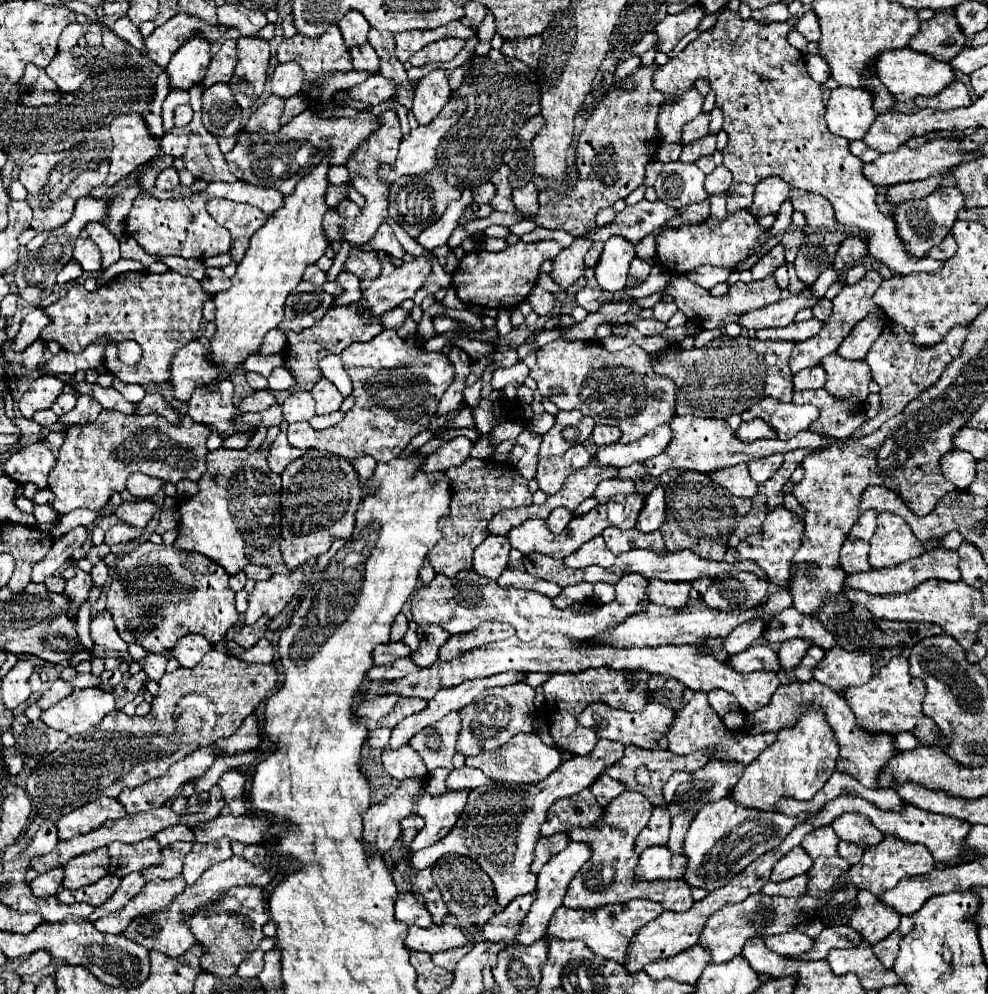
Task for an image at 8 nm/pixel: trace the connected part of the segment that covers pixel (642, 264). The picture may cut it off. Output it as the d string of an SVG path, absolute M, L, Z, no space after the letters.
M635 257L631 261L631 267L629 267L629 275L627 275L627 287L637 287L651 271L651 265L639 257Z

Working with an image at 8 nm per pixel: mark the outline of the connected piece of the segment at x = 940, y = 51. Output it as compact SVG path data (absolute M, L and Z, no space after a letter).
M939 11L929 21L921 23L919 35L911 39L909 47L921 53L933 53L943 61L951 61L965 45L965 35L955 15Z

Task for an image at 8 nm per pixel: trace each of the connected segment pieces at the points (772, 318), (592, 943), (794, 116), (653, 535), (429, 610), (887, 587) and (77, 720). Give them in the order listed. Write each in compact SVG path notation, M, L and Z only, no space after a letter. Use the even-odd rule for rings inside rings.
M805 285L803 291L789 295L787 299L779 299L759 311L749 311L739 319L743 329L765 329L765 327L787 327L793 323L795 313L803 307L815 307L819 299L815 297L811 285Z
M631 899L627 903L599 907L595 911L575 911L575 909L567 909L561 905L555 911L555 915L551 917L547 935L555 937L559 941L583 941L595 955L623 963L633 931L637 931L639 927L643 927L645 923L649 923L651 919L655 919L661 913L663 913L663 907L659 903L647 901L647 899Z
M725 9L715 27L703 31L655 73L655 87L667 93L687 91L699 77L709 79L717 105L725 115L723 131L729 135L729 143L723 151L723 165L733 173L727 209L749 209L755 185L775 175L791 187L819 191L829 199L837 221L861 231L867 237L869 253L891 271L899 275L941 271L941 261L927 255L911 255L897 233L895 221L877 209L877 189L863 177L863 161L849 151L847 139L833 135L825 125L821 85L809 77L803 53L787 43L789 31L791 27L787 23L763 25L755 19L743 21L739 13ZM761 77L767 77L769 83L763 85L759 81Z
M607 527L607 531L603 531L603 539L613 555L619 555L633 547L653 547L655 551L665 551L665 543L661 539L659 531L641 533L639 529L623 531L617 527Z
M469 569L469 571L459 571L455 577L437 575L433 583L417 589L411 605L413 605L413 621L417 625L435 623L443 627L445 631L449 631L451 635L475 629L483 621L505 621L515 627L517 637L521 641L531 641L545 631L569 635L575 639L591 639L601 635L609 625L621 623L627 615L633 615L635 611L645 611L649 605L649 599L645 593L647 585L649 585L649 579L643 579L643 575L639 573L623 575L623 579L619 579L619 583L615 585L617 597L611 603L599 609L593 609L589 613L579 613L571 609L565 609L565 611L557 609L553 607L549 597L535 591L501 589L495 581L483 579Z
M933 549L927 551L925 555L911 559L907 563L901 563L897 567L889 567L889 569L871 569L867 573L855 573L849 575L845 581L849 587L855 587L859 591L871 593L871 595L889 595L889 593L907 593L913 587L917 587L919 583L923 583L925 579L941 579L941 581L961 581L961 573L959 573L959 555L957 551L943 551L943 549Z
M97 687L73 689L71 695L41 713L41 721L51 729L79 735L97 727L105 715L115 711L115 697Z

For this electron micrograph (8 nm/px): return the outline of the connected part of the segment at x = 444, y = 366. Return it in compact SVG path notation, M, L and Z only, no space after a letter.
M393 329L381 331L381 335L367 343L351 343L339 357L353 381L351 395L355 397L355 405L345 413L339 425L325 431L315 431L309 423L291 423L287 437L297 449L315 447L333 451L351 461L361 455L371 455L387 463L399 457L409 441L429 427L443 391L455 377L447 355L439 351L425 353L421 347L409 345L407 339L401 339Z

